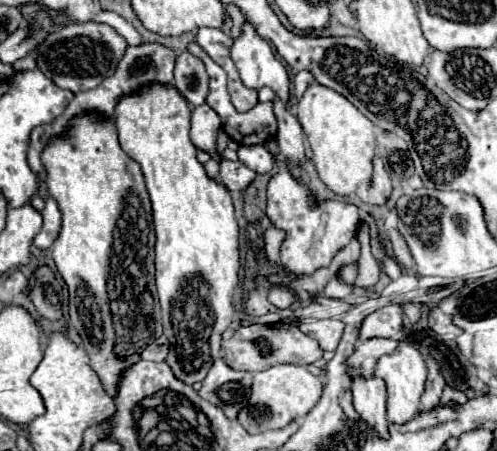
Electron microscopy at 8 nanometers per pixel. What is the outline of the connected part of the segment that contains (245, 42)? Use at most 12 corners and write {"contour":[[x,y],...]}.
{"contour":[[245,22],[231,58],[247,88],[289,100],[285,66]]}

